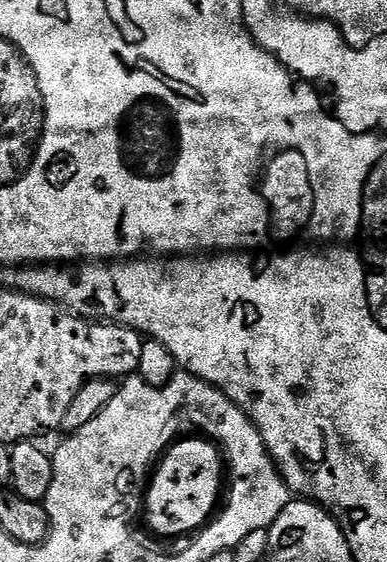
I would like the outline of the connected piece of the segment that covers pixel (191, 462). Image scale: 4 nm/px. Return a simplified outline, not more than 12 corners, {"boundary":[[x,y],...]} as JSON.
{"boundary":[[212,441],[171,444],[145,494],[165,538],[198,531],[218,507]]}

